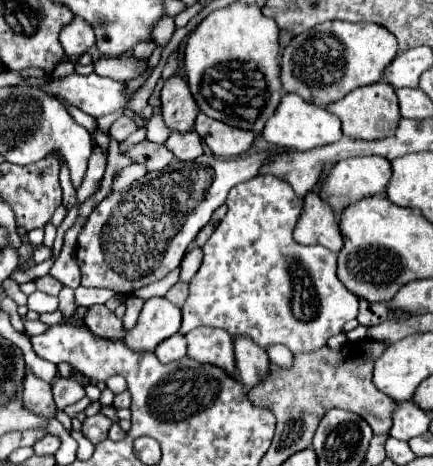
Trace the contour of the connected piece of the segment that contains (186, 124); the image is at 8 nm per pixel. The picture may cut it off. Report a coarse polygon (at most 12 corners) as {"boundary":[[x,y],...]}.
{"boundary":[[171,76],[161,90],[165,126],[193,132],[199,112],[183,78]]}

